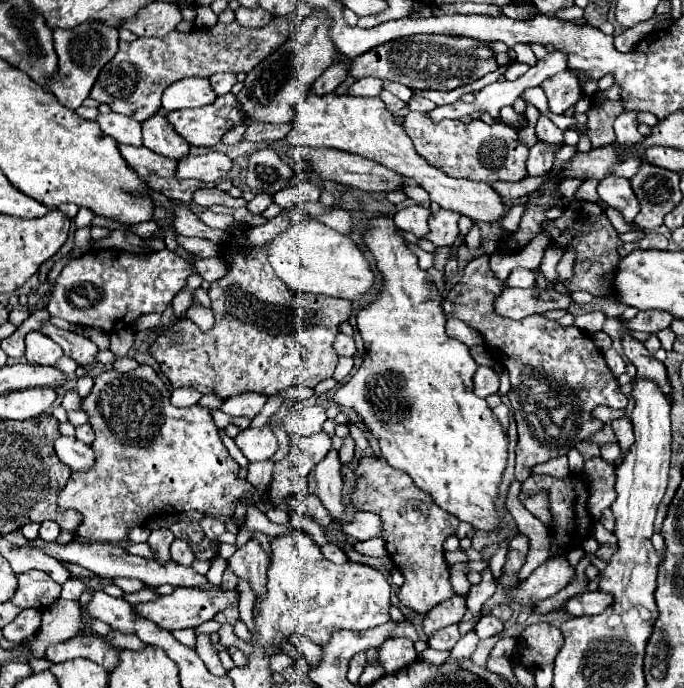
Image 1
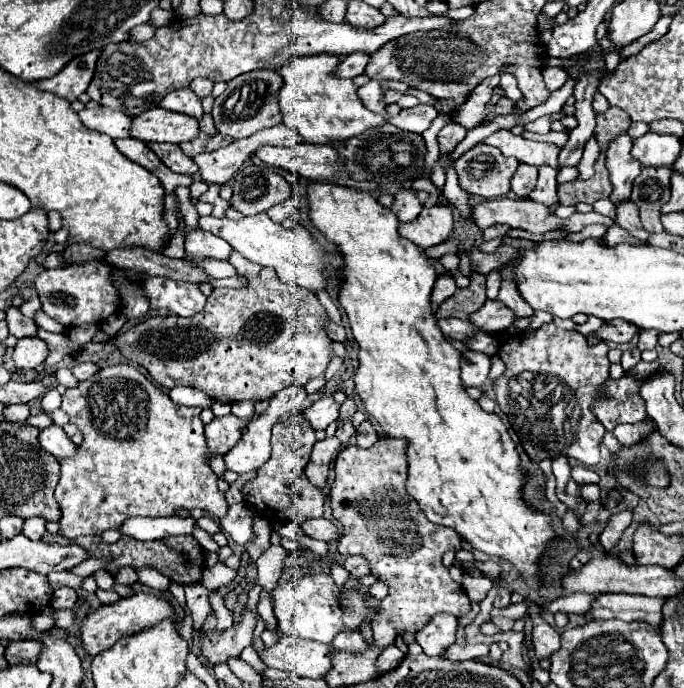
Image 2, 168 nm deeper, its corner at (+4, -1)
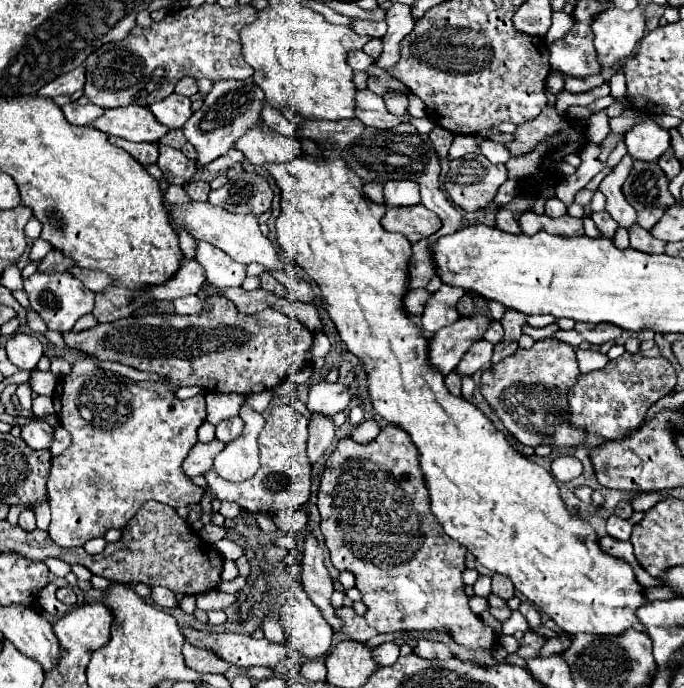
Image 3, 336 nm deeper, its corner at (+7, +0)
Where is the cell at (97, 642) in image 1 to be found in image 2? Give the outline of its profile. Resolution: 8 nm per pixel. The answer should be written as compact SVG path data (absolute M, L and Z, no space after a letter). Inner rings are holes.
M19 640L9 642L5 646L5 658L7 662L19 662L19 664L35 664L39 656L39 642L37 640Z

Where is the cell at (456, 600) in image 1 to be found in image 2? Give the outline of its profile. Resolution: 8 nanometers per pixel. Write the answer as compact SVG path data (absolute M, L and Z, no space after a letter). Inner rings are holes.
M437 614L423 630L417 632L417 642L427 656L441 656L455 644L457 620L451 614Z

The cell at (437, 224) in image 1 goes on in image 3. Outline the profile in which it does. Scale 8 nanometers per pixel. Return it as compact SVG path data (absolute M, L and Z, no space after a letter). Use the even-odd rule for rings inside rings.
M424 205L386 209L386 215L382 219L382 227L386 231L402 233L410 243L434 235L440 225L440 217L436 217L436 213L428 211Z

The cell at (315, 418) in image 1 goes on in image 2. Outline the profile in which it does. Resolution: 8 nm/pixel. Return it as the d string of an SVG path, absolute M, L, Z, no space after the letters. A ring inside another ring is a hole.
M323 396L305 410L305 416L315 430L325 430L331 422L339 418L339 404L331 396Z

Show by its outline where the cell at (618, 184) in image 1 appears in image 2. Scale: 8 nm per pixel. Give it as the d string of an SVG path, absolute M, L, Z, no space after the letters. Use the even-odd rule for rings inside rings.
M623 202L617 206L617 218L615 218L615 224L619 224L621 228L625 228L631 236L635 238L641 238L641 242L649 242L651 234L647 230L643 230L641 226L641 220L639 220L639 210L633 202Z

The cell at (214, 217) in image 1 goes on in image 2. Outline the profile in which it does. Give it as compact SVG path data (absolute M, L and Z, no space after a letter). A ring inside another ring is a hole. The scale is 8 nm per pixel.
M265 212L247 216L241 220L229 220L227 216L223 216L223 218L201 216L199 228L207 230L211 234L217 234L225 242L229 242L231 248L235 252L239 252L241 256L245 256L249 262L273 268L281 282L289 282L289 284L295 282L301 288L307 288L311 292L325 290L325 286L327 286L325 276L323 276L323 270L325 270L323 260L327 258L327 254L315 244L315 240L311 238L311 234L305 228L295 226L295 228L287 230L281 224L271 222L271 218Z

